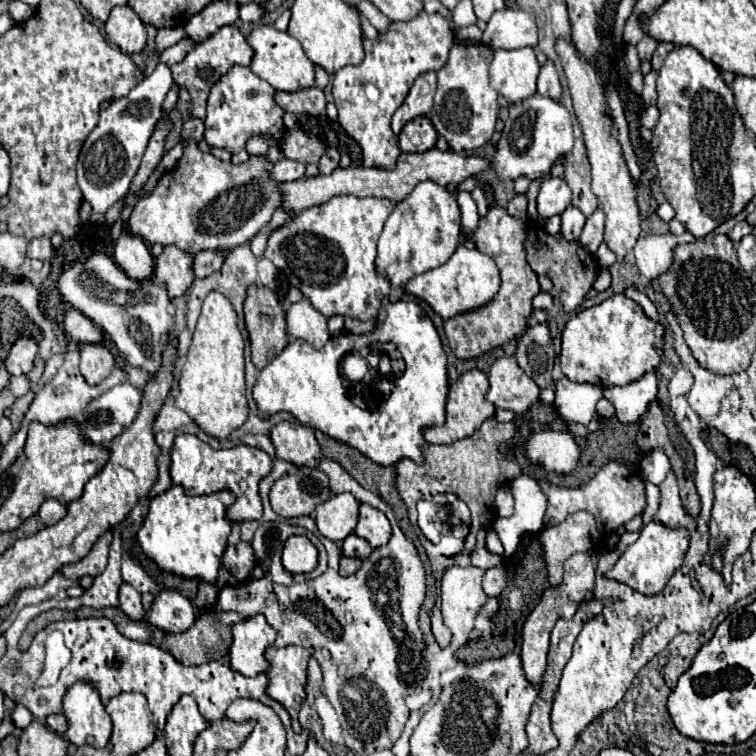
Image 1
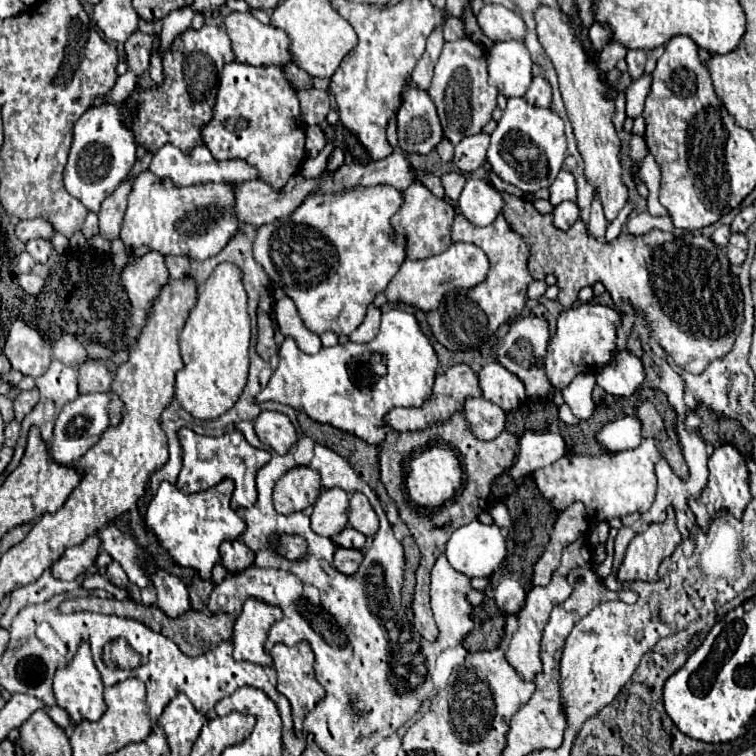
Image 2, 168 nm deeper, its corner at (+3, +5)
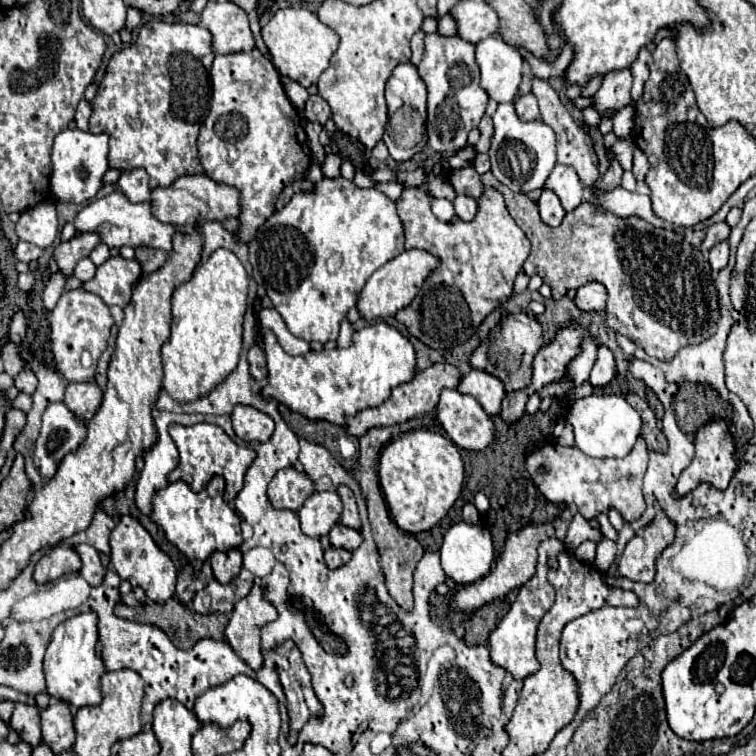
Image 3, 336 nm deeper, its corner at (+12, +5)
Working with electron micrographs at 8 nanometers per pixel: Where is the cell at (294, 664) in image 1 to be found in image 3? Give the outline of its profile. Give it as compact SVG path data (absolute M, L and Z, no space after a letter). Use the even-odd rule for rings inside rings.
M286 640L282 646L276 648L276 652L288 658L290 662L288 670L280 670L280 680L288 698L288 714L290 714L288 742L296 744L296 736L302 730L302 726L310 720L310 716L312 718L324 716L324 708L312 690L310 674L304 666L302 654L296 648L296 644L292 640Z

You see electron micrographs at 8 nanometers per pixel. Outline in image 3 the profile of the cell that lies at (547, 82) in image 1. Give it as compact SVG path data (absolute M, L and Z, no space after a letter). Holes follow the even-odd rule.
M526 94L526 96L516 98L514 106L516 106L516 114L518 114L518 118L520 118L522 122L530 122L530 120L536 120L536 118L540 116L540 112L538 112L538 102L536 102L534 94Z

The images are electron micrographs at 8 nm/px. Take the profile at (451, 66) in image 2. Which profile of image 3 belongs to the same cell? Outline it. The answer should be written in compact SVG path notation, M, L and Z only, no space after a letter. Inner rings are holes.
M426 34L424 56L418 64L418 72L428 88L428 146L434 152L452 152L466 146L468 132L478 126L488 104L488 94L480 86L480 68L474 60L474 44L464 42L458 36L444 38L438 34Z

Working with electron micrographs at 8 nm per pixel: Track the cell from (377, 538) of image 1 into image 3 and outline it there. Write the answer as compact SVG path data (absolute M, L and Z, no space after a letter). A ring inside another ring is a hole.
M338 486L336 490L342 498L342 504L344 504L344 510L342 510L342 516L340 516L340 522L348 528L354 528L354 530L360 530L360 516L358 516L358 508L356 508L356 500L354 500L354 494L348 486Z

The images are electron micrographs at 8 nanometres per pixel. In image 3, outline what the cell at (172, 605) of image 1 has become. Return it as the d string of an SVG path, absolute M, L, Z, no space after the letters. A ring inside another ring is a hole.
M132 516L120 518L120 522L116 524L116 528L110 534L110 548L112 548L110 560L114 564L116 574L122 580L128 580L132 586L140 586L144 590L144 594L158 604L164 604L168 598L174 596L176 566L170 560L170 556L156 546L150 532L136 518L132 518Z

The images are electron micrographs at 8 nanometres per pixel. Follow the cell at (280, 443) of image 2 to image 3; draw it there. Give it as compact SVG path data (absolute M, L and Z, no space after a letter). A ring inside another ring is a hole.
M236 404L230 420L236 436L244 442L264 442L272 436L272 430L274 430L272 418L268 418L268 414L252 406Z

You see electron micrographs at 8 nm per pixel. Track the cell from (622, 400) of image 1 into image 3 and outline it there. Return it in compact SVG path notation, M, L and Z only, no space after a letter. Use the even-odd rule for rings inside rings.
M598 346L598 358L594 362L594 368L590 372L590 384L592 386L604 386L616 376L616 362L614 354L606 346Z

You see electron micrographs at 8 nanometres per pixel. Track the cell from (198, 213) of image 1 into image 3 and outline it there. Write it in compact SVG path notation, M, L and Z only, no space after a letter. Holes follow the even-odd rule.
M116 192L86 204L76 214L74 226L76 226L78 232L94 232L94 234L98 234L100 240L104 244L108 244L110 248L152 246L152 248L160 248L164 252L172 250L172 236L176 232L176 226L162 224L162 222L156 222L156 218L152 218L148 202L132 204L132 202L128 202L128 198L124 198L124 194L116 194Z

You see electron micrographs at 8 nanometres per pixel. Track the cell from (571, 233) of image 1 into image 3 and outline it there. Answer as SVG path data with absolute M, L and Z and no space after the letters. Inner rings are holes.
M542 188L542 196L538 200L538 208L540 208L540 216L542 220L548 224L548 226L558 226L562 222L562 218L566 216L558 196L548 190L548 188Z

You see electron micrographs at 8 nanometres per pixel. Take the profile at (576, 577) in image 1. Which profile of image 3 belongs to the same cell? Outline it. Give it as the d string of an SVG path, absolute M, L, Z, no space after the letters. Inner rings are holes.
M546 538L538 546L538 564L536 564L536 574L522 586L522 590L516 596L516 602L510 606L508 614L500 620L496 630L490 634L490 660L496 666L502 666L506 672L510 672L516 680L524 680L528 674L534 674L540 670L540 664L536 660L536 630L542 620L542 616L550 610L554 602L554 588L546 578L548 566L556 562L556 554L564 550L564 544L556 538Z

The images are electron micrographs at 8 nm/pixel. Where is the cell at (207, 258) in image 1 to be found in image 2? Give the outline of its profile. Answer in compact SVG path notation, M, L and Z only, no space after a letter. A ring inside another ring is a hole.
M167 256L165 258L167 262L167 268L169 268L169 274L173 280L181 280L181 278L187 278L189 272L191 272L191 260L185 258L185 256Z

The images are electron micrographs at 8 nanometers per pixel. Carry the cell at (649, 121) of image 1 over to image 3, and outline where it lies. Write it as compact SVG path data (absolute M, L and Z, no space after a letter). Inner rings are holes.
M628 104L624 106L624 110L618 110L616 116L612 118L612 132L618 138L628 138L632 126L634 126L634 104Z

